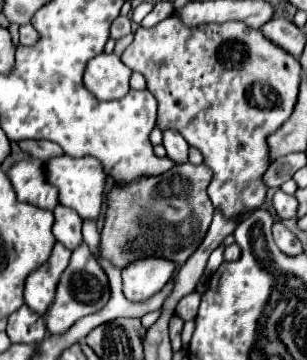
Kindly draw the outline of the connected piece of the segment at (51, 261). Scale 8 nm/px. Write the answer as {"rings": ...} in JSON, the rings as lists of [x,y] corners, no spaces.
{"rings":[[[55,241],[51,257],[27,277],[25,303],[39,315],[45,315],[45,307],[53,303],[53,291],[57,287],[57,279],[61,277],[61,271],[65,271],[69,263],[69,255],[71,251],[63,243]]]}

